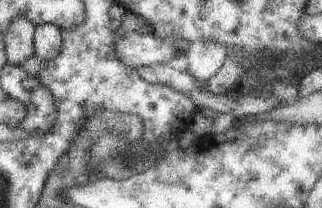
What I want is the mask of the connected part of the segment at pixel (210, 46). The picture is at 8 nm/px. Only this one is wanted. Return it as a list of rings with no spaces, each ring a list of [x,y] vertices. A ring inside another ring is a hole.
[[[196,39],[188,42],[185,49],[187,59],[186,71],[198,83],[210,82],[212,75],[224,63],[224,57],[228,55],[226,45],[220,41],[208,41],[208,39]]]

